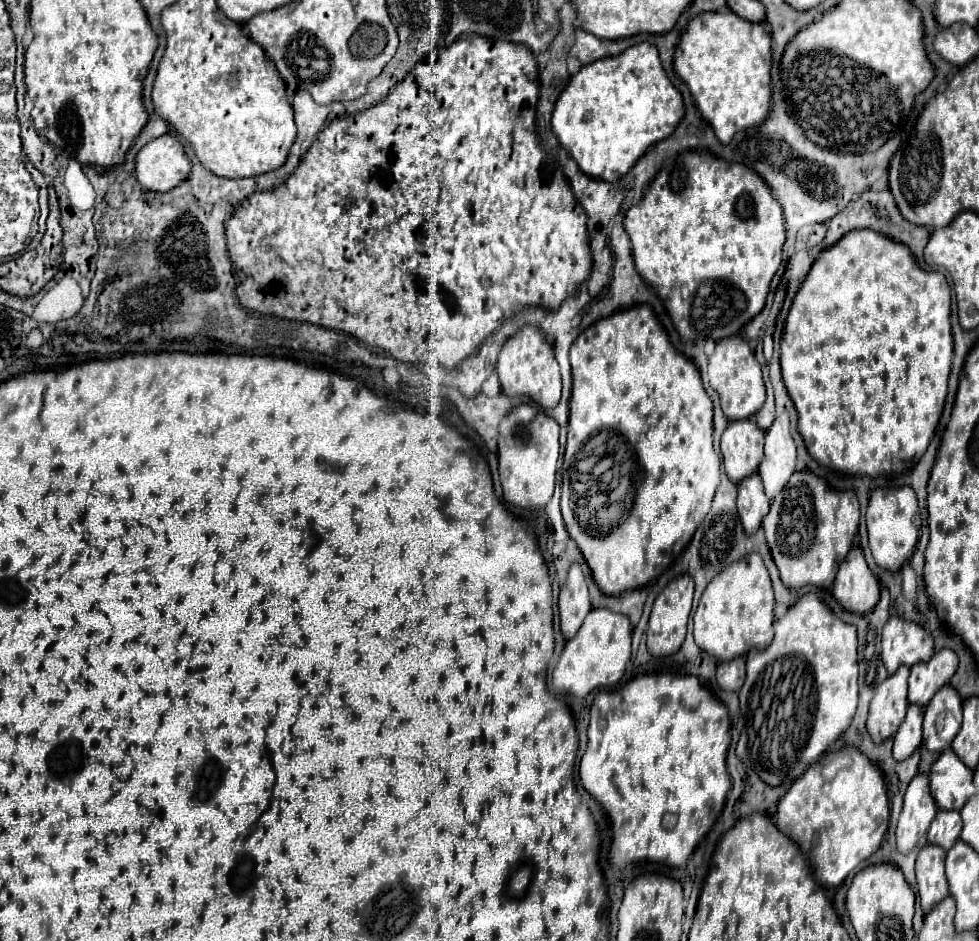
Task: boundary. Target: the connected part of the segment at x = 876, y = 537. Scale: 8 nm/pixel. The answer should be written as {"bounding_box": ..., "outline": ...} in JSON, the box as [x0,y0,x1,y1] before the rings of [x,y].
{"bounding_box":[866,487,920,571],"outline":[[[878,487],[870,495],[870,503],[866,509],[866,527],[868,541],[874,561],[888,571],[898,571],[914,553],[920,529],[920,513],[918,499],[912,487]]]}

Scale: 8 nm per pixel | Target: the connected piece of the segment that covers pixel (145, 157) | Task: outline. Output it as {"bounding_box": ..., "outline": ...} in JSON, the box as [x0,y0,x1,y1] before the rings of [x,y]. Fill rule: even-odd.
{"bounding_box":[134,135,190,191],"outline":[[[162,135],[146,143],[134,159],[134,175],[142,189],[170,191],[188,175],[190,161],[178,139]]]}

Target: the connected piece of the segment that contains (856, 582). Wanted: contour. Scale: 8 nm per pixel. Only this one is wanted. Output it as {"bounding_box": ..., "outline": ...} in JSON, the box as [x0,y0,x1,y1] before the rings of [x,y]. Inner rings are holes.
{"bounding_box":[832,547,880,613],"outline":[[[852,547],[840,563],[832,593],[836,601],[852,613],[870,613],[880,597],[880,583],[870,571],[860,547]]]}

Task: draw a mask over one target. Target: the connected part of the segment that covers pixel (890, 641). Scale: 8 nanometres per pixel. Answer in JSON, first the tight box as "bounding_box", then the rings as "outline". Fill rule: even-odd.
{"bounding_box":[882,615,934,673],"outline":[[[892,615],[882,629],[882,661],[888,673],[900,665],[912,667],[914,663],[928,661],[934,653],[934,637],[930,629]]]}

